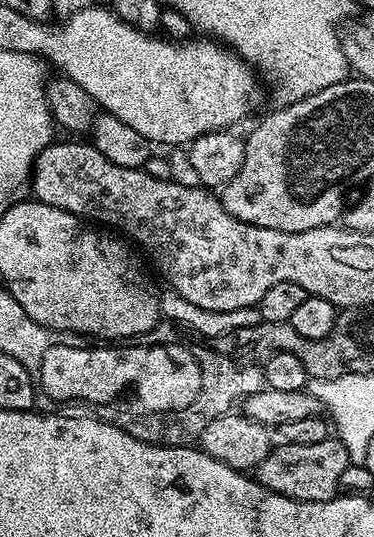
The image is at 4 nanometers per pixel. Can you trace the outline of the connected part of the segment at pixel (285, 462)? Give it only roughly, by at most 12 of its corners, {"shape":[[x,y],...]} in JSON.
{"shape":[[341,441],[278,443],[264,487],[301,501],[339,496],[352,462]]}

